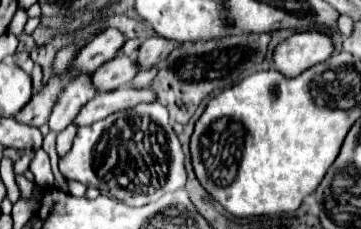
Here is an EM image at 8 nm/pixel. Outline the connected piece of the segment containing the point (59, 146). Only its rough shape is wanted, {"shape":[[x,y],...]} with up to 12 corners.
{"shape":[[70,124],[56,136],[59,157],[70,150],[78,126]]}

